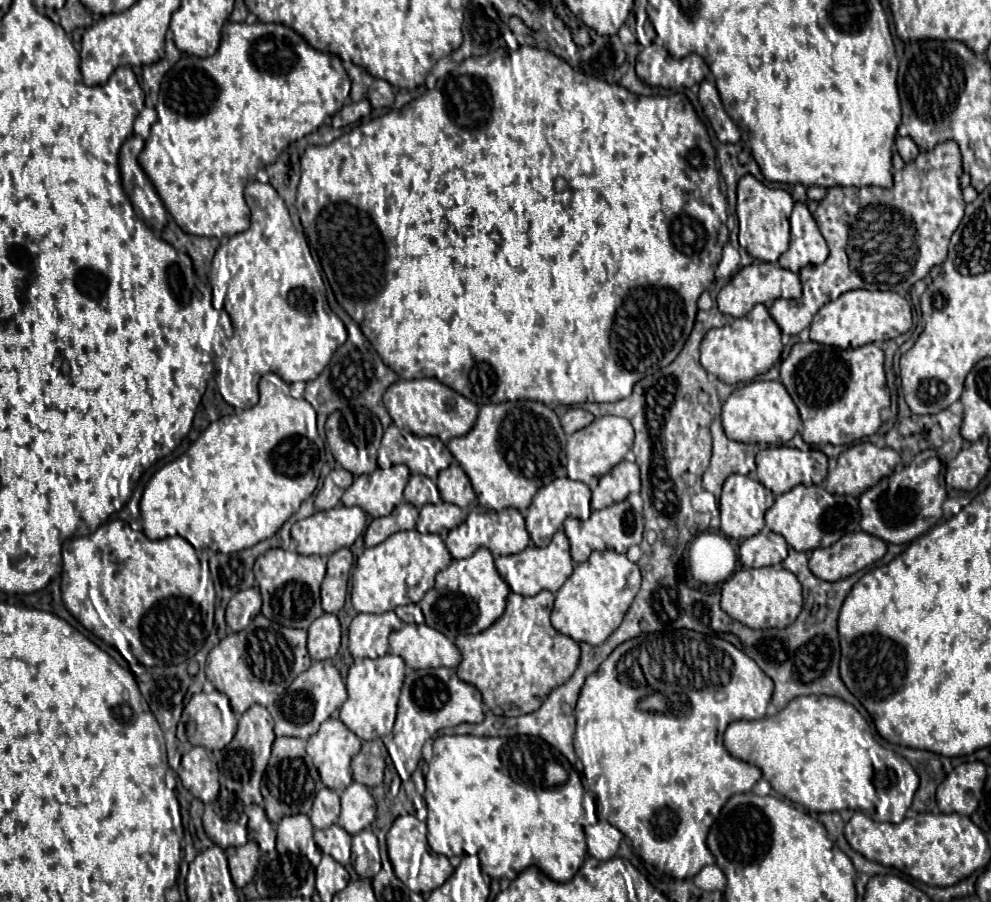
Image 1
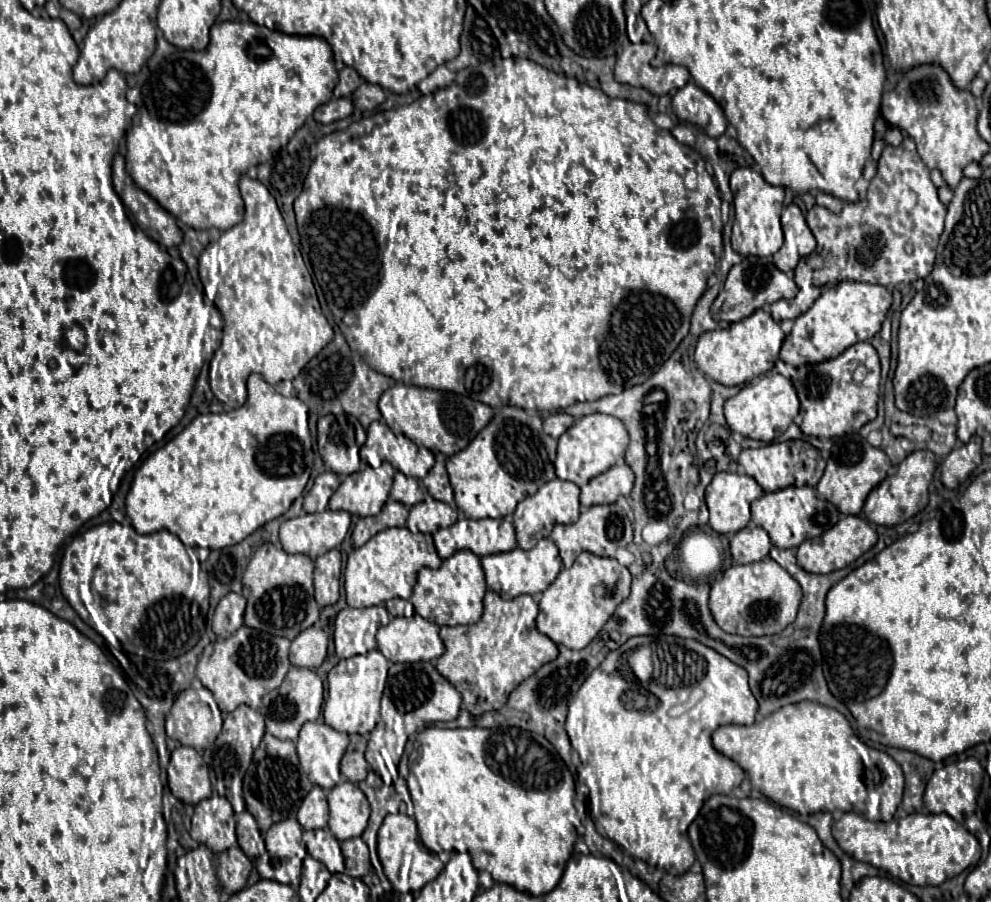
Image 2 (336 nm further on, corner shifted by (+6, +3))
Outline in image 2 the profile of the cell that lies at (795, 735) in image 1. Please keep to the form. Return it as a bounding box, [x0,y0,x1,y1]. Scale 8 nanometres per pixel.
[712,702,904,820]

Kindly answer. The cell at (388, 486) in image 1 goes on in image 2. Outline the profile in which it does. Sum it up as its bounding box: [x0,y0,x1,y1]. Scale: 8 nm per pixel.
[330,462,394,516]

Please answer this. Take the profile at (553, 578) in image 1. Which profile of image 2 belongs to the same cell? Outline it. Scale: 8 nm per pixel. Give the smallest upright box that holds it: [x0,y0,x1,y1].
[482,538,562,598]

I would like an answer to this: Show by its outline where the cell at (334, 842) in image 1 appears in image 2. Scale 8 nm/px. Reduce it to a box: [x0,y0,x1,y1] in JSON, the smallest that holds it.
[304,828,344,874]

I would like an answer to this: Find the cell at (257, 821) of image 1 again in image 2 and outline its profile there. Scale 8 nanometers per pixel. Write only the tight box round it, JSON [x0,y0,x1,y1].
[236,812,266,858]

